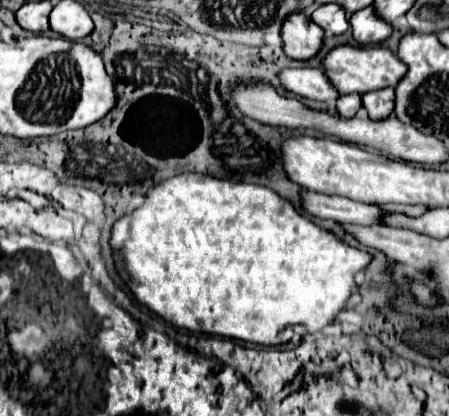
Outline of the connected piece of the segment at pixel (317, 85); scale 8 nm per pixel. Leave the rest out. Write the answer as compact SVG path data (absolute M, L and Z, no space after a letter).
M284 69L280 73L282 85L300 95L300 97L308 97L314 101L326 101L326 103L334 103L340 95L336 95L336 91L332 91L332 83L328 83L328 79L324 79L324 71L320 69Z

